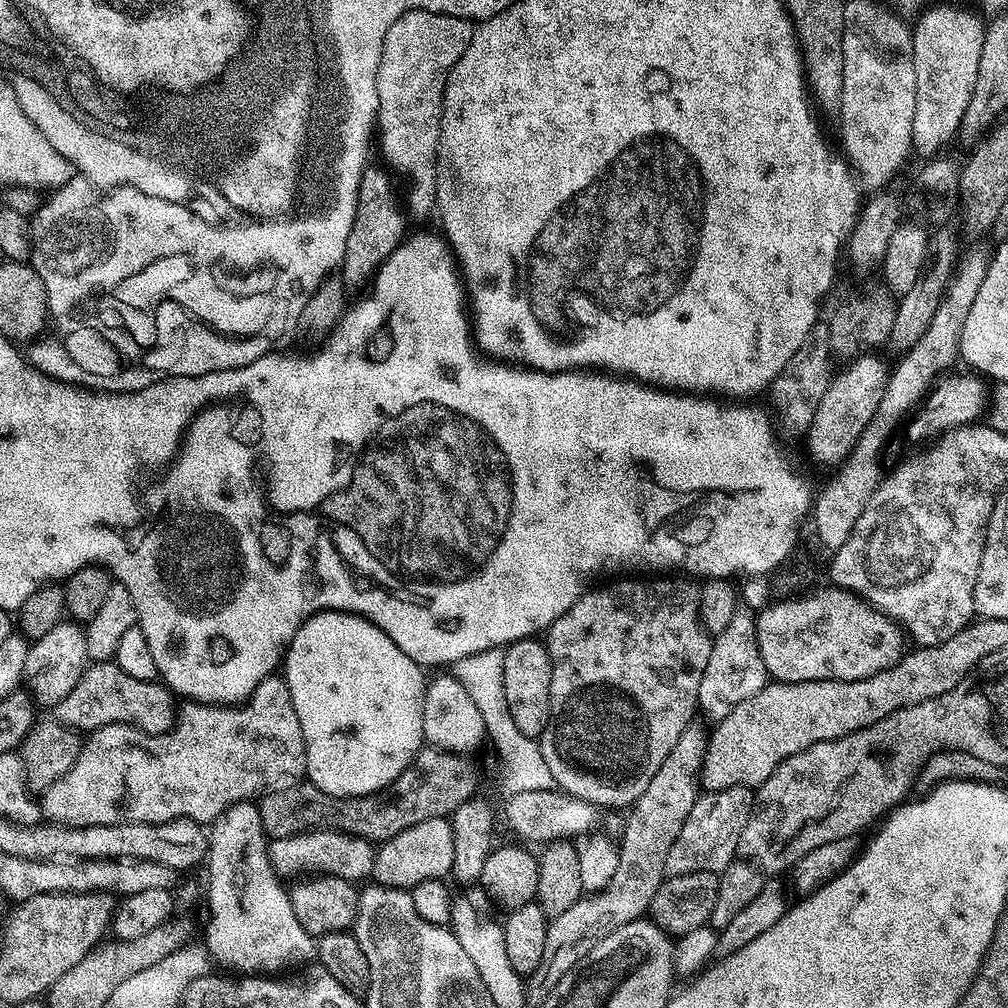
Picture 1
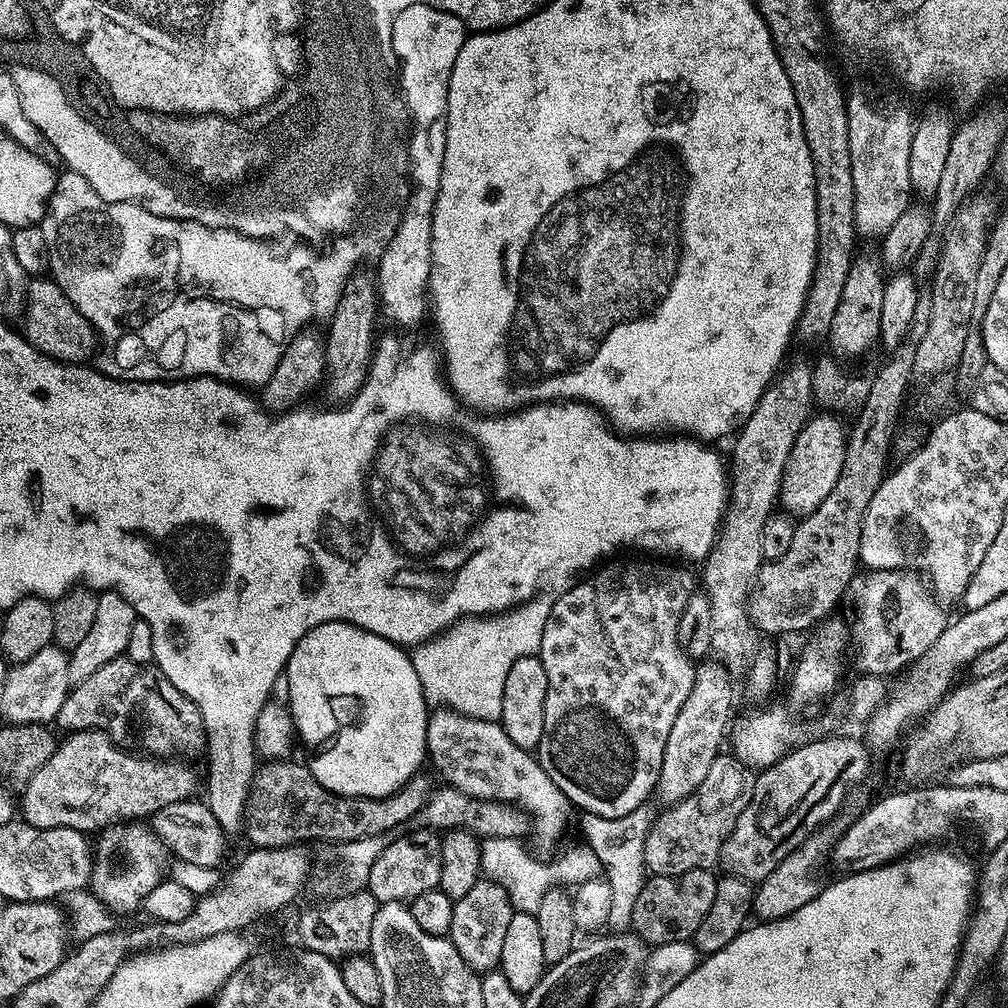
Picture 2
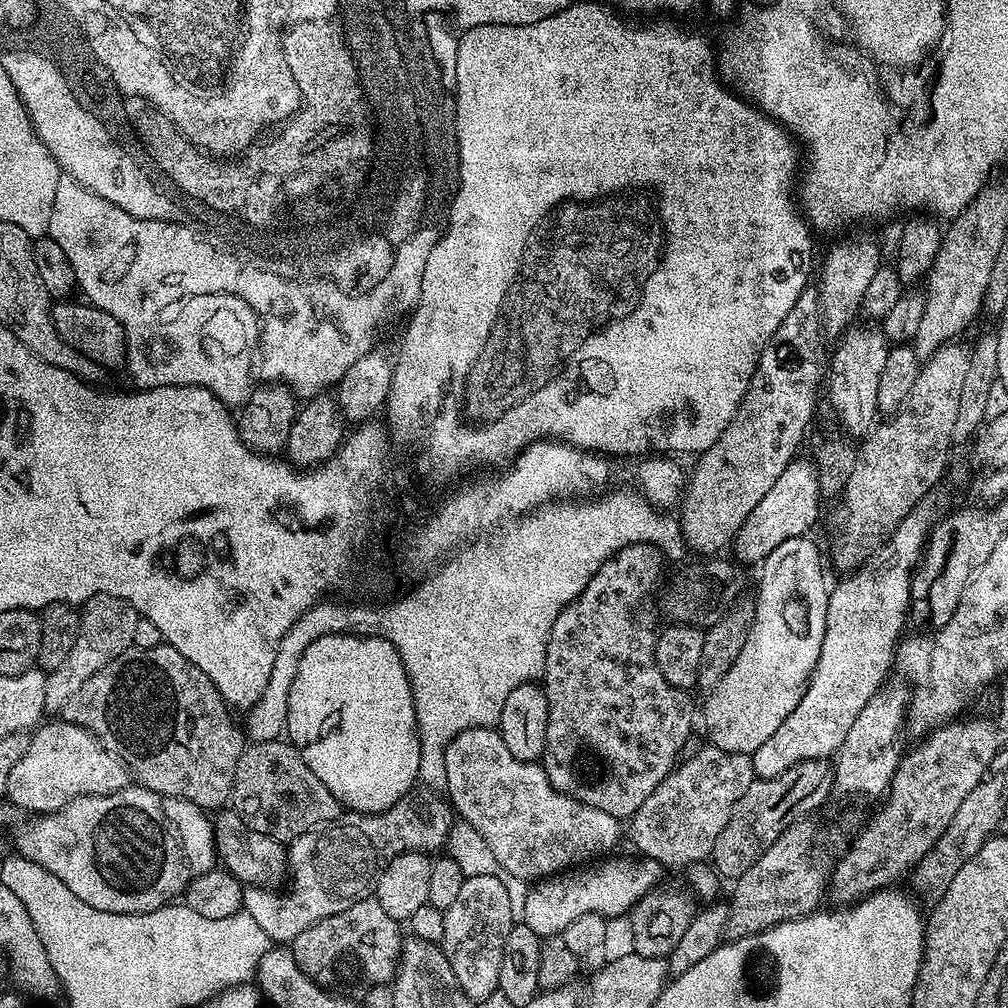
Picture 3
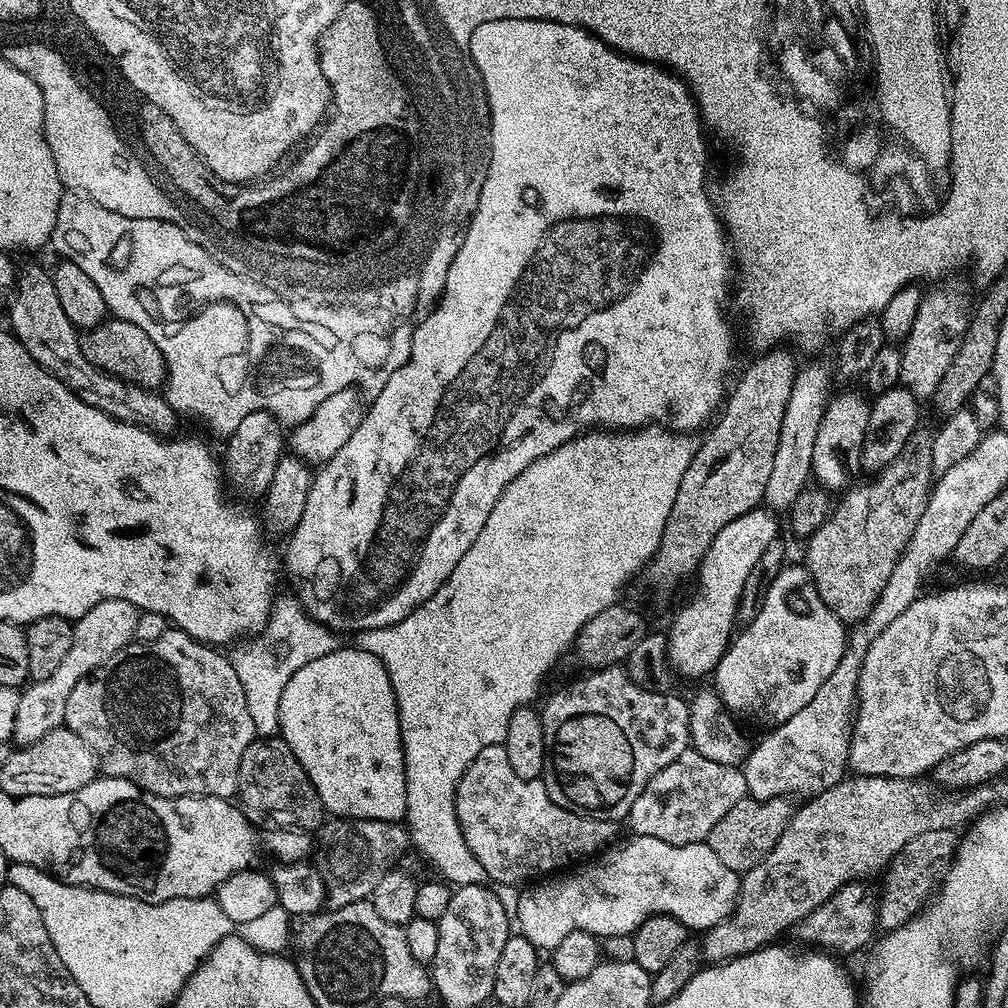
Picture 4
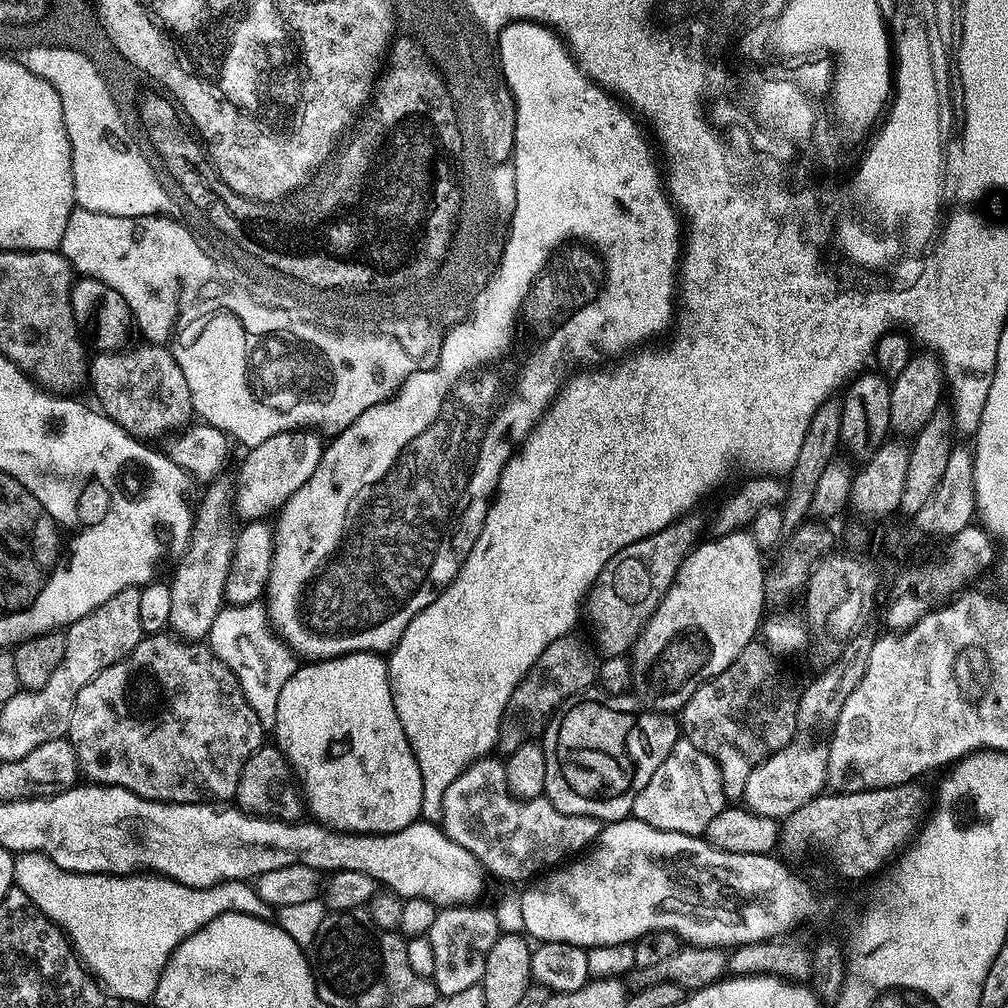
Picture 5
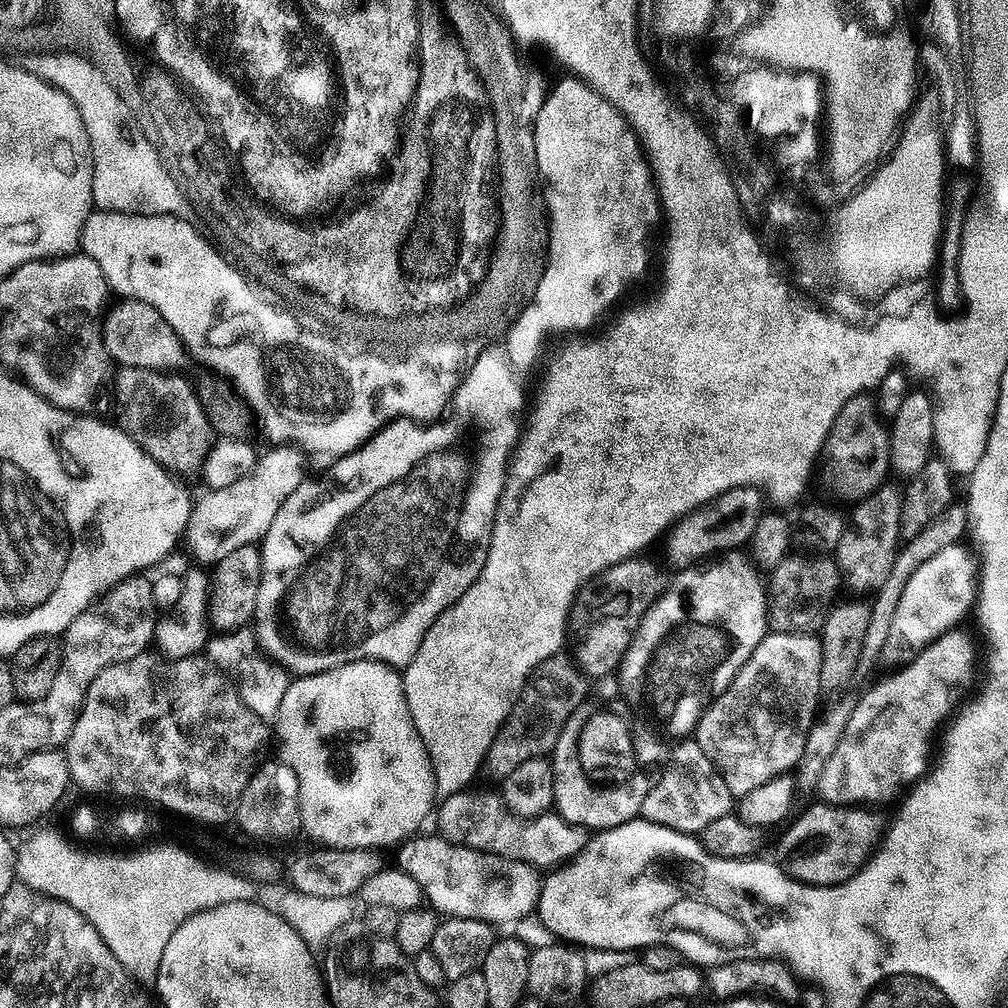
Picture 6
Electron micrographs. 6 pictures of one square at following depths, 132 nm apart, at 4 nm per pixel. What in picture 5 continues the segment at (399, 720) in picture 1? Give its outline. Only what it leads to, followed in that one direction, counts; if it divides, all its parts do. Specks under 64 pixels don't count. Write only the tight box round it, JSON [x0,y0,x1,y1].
[274,652,422,834]

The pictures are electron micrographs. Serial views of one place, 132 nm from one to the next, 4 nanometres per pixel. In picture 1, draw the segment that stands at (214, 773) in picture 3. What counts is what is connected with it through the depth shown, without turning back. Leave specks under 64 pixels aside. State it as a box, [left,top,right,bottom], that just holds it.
[54,662,177,734]

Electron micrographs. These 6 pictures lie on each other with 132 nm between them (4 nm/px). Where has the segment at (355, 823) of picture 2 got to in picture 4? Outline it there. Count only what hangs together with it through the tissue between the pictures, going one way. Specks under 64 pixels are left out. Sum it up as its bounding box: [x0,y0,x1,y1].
[238,735,326,830]

